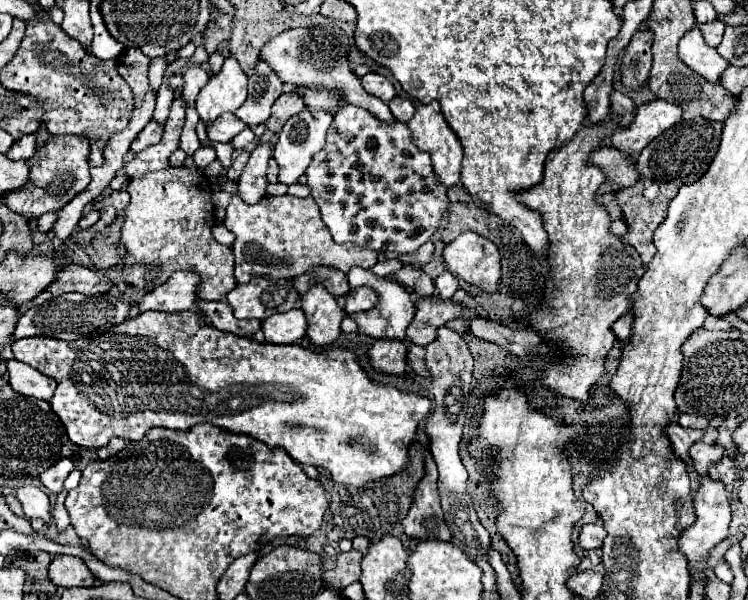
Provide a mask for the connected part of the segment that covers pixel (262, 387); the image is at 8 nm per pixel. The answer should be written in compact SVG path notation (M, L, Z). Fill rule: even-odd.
M188 310L188 312L144 312L138 314L136 318L130 318L118 326L112 326L104 336L96 336L96 338L80 338L80 340L63 341L54 340L54 338L44 338L44 336L36 336L36 338L22 338L16 340L12 344L12 352L14 358L40 370L42 374L54 378L58 382L56 394L50 400L52 410L56 412L56 416L60 418L60 422L64 424L64 430L70 438L72 444L80 446L80 448L88 448L88 450L98 450L104 444L110 442L110 438L118 436L124 440L142 440L142 436L154 428L154 426L164 426L164 428L176 428L176 430L188 430L200 422L210 422L214 426L220 428L228 428L232 432L240 432L240 434L248 434L264 444L268 444L270 448L284 448L288 452L288 456L300 464L312 464L312 466L320 466L320 468L328 468L334 476L334 482L340 484L350 484L350 486L364 486L376 478L384 478L384 476L392 476L396 472L400 472L406 464L408 464L408 444L416 434L416 426L418 422L428 416L430 412L430 400L416 396L416 394L406 394L400 392L394 386L384 386L378 382L372 382L366 372L360 368L356 354L344 348L326 348L326 350L308 350L302 346L270 346L270 344L258 344L250 338L240 338L234 334L224 334L212 326L202 326L200 318L196 312ZM114 334L128 334L128 336L142 336L142 338L114 338ZM184 374L186 378L198 386L198 390L194 388L184 388Z

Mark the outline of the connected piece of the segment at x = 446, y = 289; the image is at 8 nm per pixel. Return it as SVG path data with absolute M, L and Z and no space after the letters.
M446 270L442 276L438 276L438 278L434 280L434 284L436 284L438 296L444 298L444 300L446 300L446 298L452 298L454 292L458 290L458 280L456 280L456 276L450 274L448 270Z

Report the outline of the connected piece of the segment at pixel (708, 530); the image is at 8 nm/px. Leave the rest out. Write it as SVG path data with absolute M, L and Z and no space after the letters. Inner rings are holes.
M702 476L698 490L692 494L692 502L694 502L696 522L692 526L688 526L688 528L682 530L678 546L686 554L686 558L690 562L690 574L692 574L692 580L694 580L694 576L700 570L706 568L704 560L708 556L708 550L728 536L728 526L730 526L732 512L730 512L730 504L728 504L728 498L726 498L724 484L720 480L712 480L710 476Z

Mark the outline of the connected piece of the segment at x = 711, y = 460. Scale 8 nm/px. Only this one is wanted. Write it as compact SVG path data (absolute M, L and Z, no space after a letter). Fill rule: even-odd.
M702 440L690 446L690 458L694 462L694 470L698 474L708 474L708 468L714 466L722 458L724 450L716 444L704 444Z

